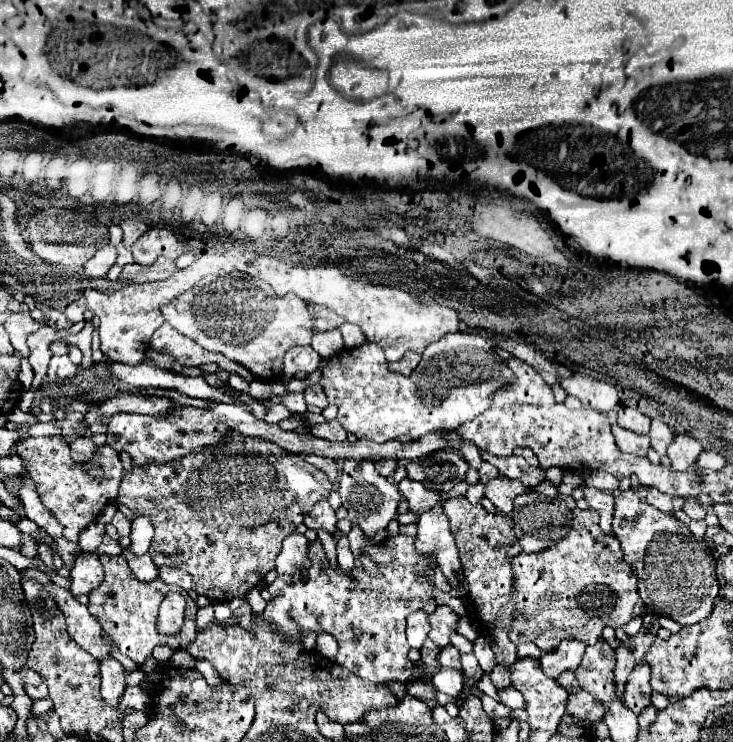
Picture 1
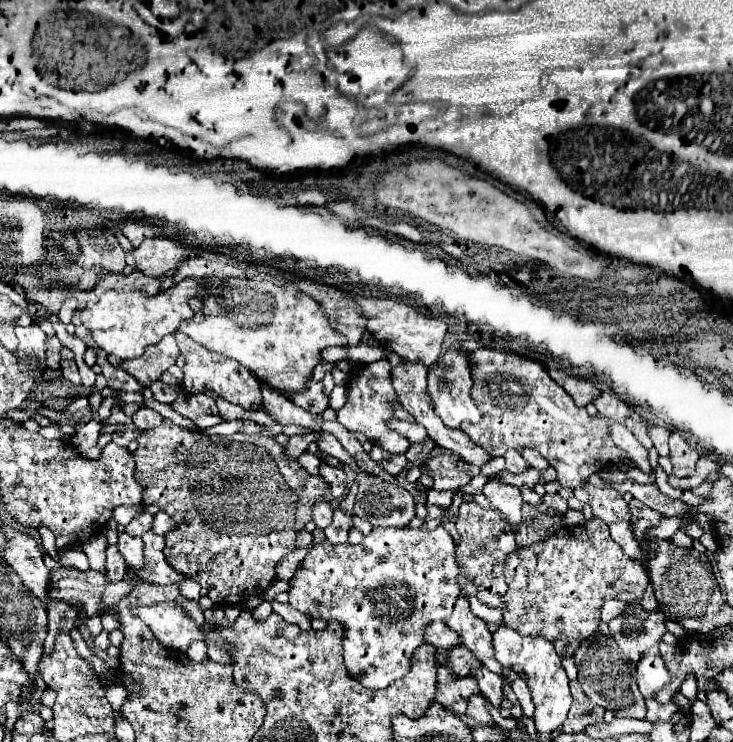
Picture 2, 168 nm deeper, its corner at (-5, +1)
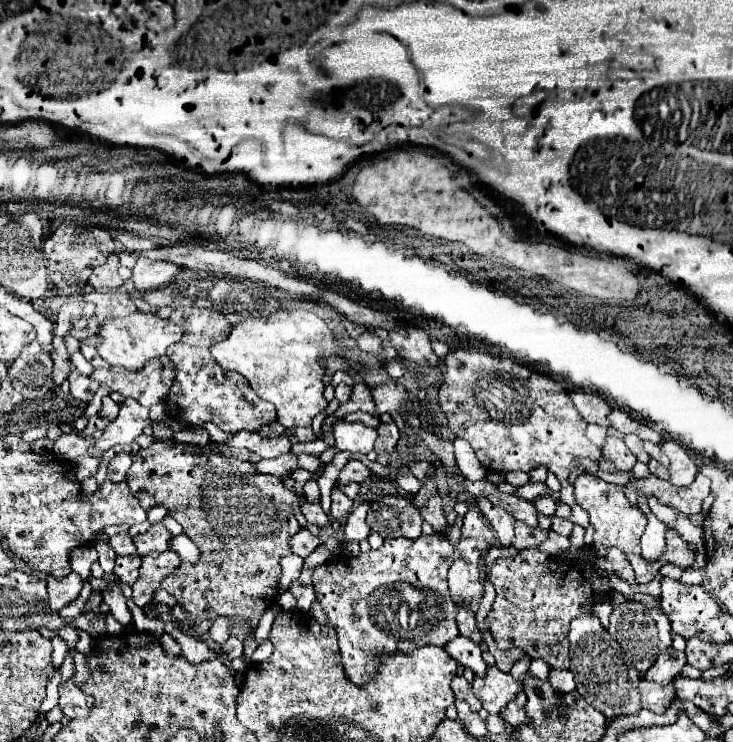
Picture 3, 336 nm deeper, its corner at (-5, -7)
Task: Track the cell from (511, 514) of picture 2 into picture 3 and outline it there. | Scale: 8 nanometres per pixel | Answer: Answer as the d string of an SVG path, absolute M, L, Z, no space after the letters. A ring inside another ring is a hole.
M484 496L476 498L476 508L482 512L482 516L486 516L486 520L490 522L490 526L494 528L500 546L502 548L510 548L512 538L514 538L514 522L516 520L506 510L490 504Z

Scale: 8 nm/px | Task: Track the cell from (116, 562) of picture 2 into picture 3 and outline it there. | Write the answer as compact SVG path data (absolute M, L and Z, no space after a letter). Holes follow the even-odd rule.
M132 554L132 556L118 556L116 558L116 568L114 572L120 576L120 580L124 584L134 584L138 580L138 570L142 566L142 556L140 554Z

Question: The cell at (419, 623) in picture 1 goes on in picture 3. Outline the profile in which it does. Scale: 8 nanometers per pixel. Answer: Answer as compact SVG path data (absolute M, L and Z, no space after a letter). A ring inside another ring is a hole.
M458 636L458 638L454 638L452 642L448 642L444 648L446 648L446 652L448 652L460 666L472 668L472 672L474 672L476 676L484 676L484 674L486 674L488 666L486 666L486 662L484 662L482 656L480 656L482 650L480 650L480 646L478 646L476 642L472 642L470 638Z

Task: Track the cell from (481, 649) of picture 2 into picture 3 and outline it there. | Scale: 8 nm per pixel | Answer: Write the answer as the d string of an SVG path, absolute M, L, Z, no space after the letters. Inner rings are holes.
M464 604L460 606L460 610L458 610L458 614L456 614L456 620L458 620L458 630L460 630L462 636L474 640L482 650L488 650L486 644L482 642L482 632L480 632L478 626L476 626L474 614L470 614L470 610L466 610Z

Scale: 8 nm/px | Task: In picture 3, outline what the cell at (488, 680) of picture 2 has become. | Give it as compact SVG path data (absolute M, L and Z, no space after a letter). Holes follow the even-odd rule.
M524 692L518 694L518 698L516 698L514 702L510 702L510 704L502 710L504 720L506 720L508 724L512 724L512 726L518 726L518 724L530 724L530 716L526 714L526 708L524 708L526 702L528 702L526 694L524 694Z

